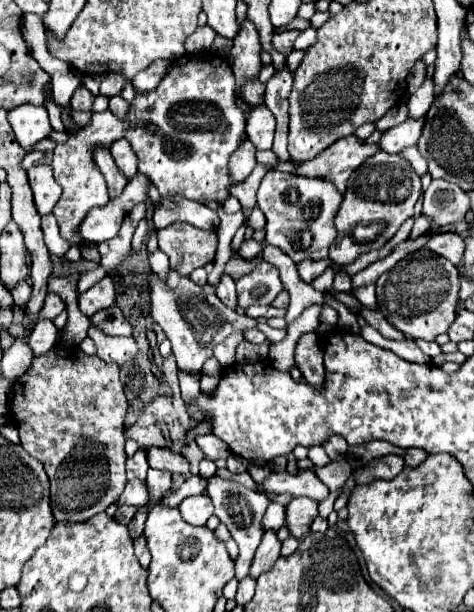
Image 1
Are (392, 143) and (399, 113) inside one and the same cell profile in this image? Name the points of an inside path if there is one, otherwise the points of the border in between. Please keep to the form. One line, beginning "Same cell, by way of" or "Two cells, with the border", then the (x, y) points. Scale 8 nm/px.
Two cells, with the border (384, 132), (394, 128), (394, 126), (398, 126), (398, 124), (402, 124), (402, 122), (408, 119)

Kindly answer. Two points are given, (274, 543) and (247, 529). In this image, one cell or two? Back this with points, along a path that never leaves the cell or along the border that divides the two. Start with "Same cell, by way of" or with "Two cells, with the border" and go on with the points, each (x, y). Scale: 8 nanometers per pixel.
Two cells, with the border (248, 577), (254, 552), (256, 552), (256, 548), (260, 545), (260, 540), (265, 533)

